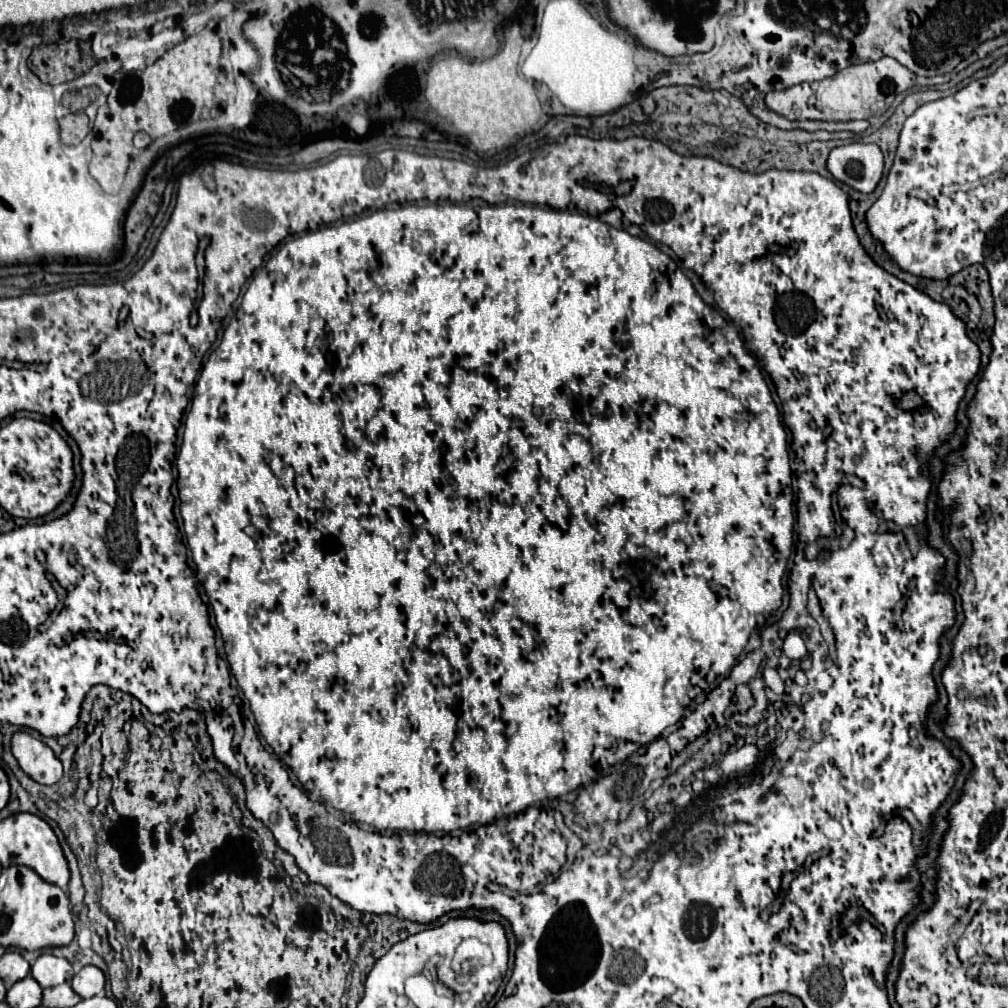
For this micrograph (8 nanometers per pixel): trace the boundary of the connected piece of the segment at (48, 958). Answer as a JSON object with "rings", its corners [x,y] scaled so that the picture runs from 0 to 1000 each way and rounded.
{"rings":[[[42,945],[34,957],[32,957],[32,969],[46,981],[46,979],[54,979],[60,977],[63,973],[69,973],[73,967],[71,957],[65,951]]]}

